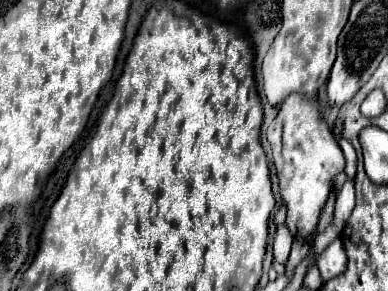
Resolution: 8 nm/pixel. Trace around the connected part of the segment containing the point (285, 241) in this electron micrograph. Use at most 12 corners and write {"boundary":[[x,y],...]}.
{"boundary":[[278,226],[274,238],[274,260],[284,264],[290,254],[292,234]]}

